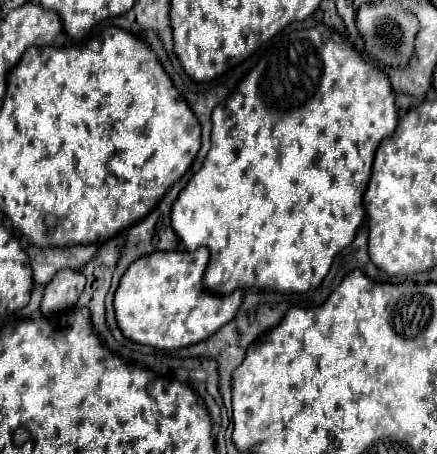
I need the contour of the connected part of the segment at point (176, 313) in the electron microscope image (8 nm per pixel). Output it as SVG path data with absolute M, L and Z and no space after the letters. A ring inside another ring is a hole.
M200 247L192 253L170 251L146 255L134 261L120 279L114 295L114 309L118 325L126 339L156 349L182 349L200 343L228 325L244 299L244 289L232 295L214 295L204 289L204 271L210 253Z

